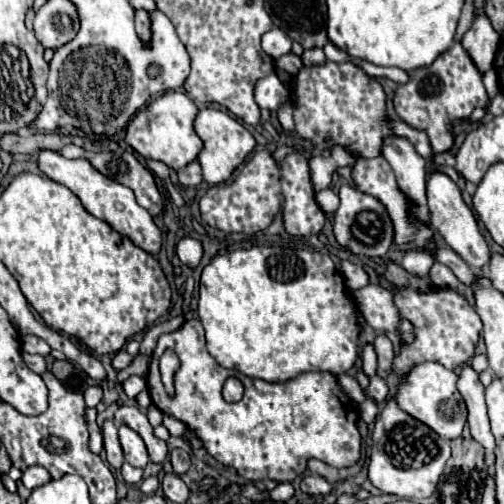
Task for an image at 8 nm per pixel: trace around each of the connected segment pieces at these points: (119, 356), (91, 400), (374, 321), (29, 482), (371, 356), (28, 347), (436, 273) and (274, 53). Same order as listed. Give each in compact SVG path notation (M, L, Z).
M119 350L119 352L113 356L113 360L111 360L111 366L113 366L113 368L119 372L119 370L127 368L131 362L133 362L133 356L131 356L131 354L127 354L125 350Z
M100 385L88 387L83 391L83 396L87 406L97 406L103 400L103 388Z
M367 284L353 292L359 312L367 324L379 332L391 332L399 328L399 312L393 304L393 294L379 284Z
M31 466L25 474L23 474L23 484L27 486L27 488L37 488L37 486L41 486L41 484L45 484L45 482L49 482L51 478L47 476L47 470L41 470L39 466Z
M367 344L367 346L363 348L361 360L363 360L363 372L365 372L367 376L373 376L373 374L375 374L375 368L377 368L377 356L375 356L373 346Z
M25 336L21 338L21 346L23 346L23 352L29 352L29 354L41 354L41 356L49 356L51 348L45 340L37 338L37 336Z
M435 262L431 266L431 272L429 272L429 278L435 286L439 288L457 288L459 286L459 280L455 278L455 274L451 272L451 268L447 268L445 264L441 262Z
M273 28L265 32L261 38L261 46L273 60L291 52L291 40L289 36L285 36L285 32L281 32L281 28Z

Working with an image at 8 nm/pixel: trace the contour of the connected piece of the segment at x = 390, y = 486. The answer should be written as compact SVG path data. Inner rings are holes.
M389 398L383 412L377 416L371 438L375 444L371 448L369 480L375 488L407 500L423 500L435 492L443 466L451 456L447 440L443 440L423 422L399 410L395 398Z

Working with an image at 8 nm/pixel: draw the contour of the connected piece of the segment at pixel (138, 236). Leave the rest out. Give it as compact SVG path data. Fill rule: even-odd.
M39 150L39 152L33 154L33 158L35 158L39 170L45 176L49 176L51 180L67 186L81 200L83 208L89 214L105 220L111 228L115 228L123 236L131 238L131 242L137 244L139 248L143 248L147 252L153 252L153 254L159 252L159 248L161 248L161 232L155 226L151 214L143 206L137 204L135 194L133 194L131 188L127 188L123 184L117 184L115 180L103 176L99 170L95 170L91 166L91 162L87 158L67 160L67 158L61 156L61 152L55 152L55 150Z

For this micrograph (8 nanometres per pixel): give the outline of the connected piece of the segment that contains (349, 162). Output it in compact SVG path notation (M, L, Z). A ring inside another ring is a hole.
M331 148L331 158L337 166L349 166L349 168L355 166L355 158L349 152L345 152L343 148Z

